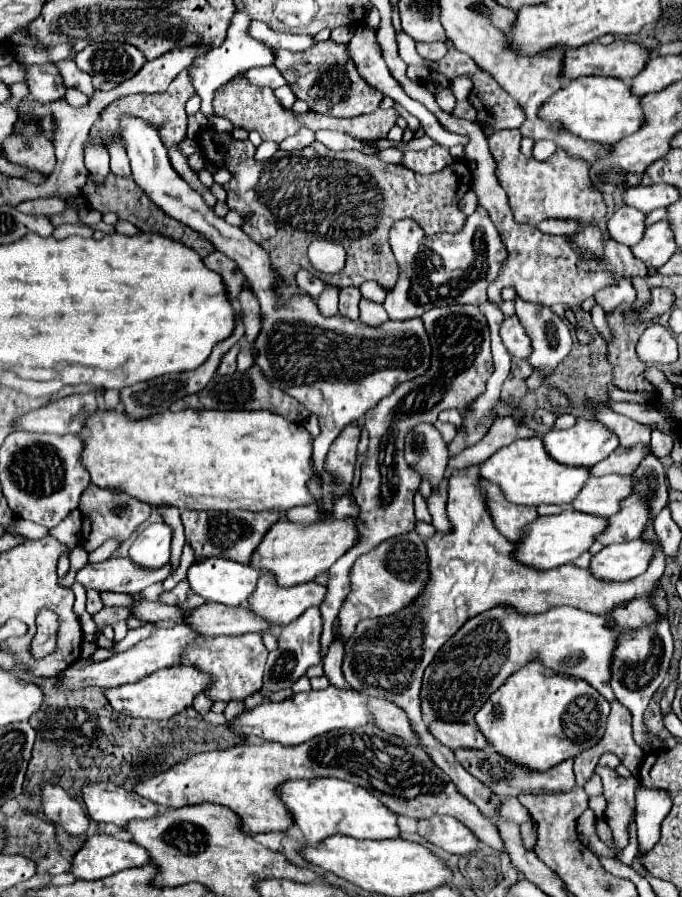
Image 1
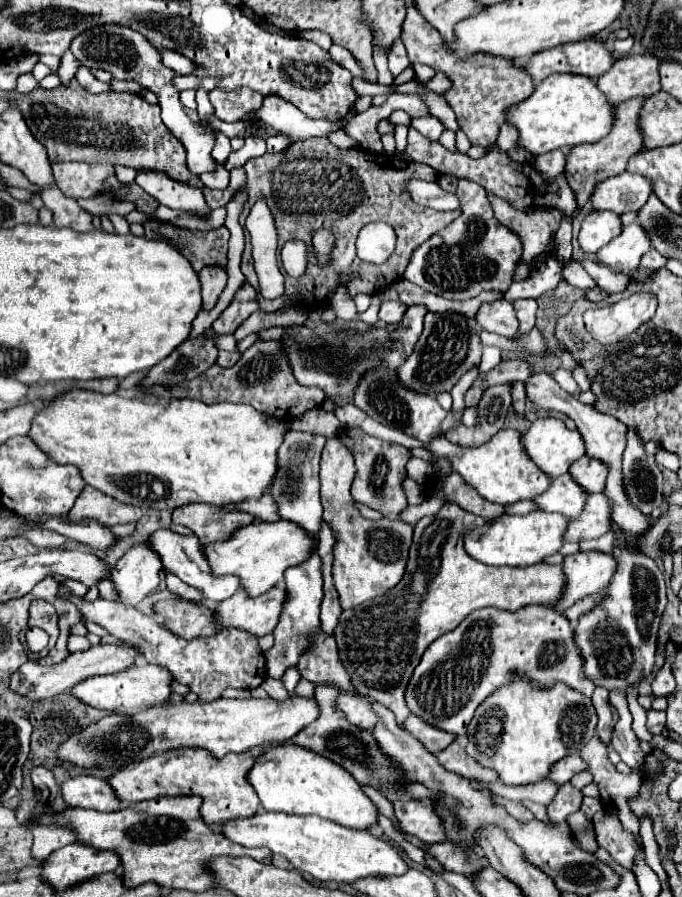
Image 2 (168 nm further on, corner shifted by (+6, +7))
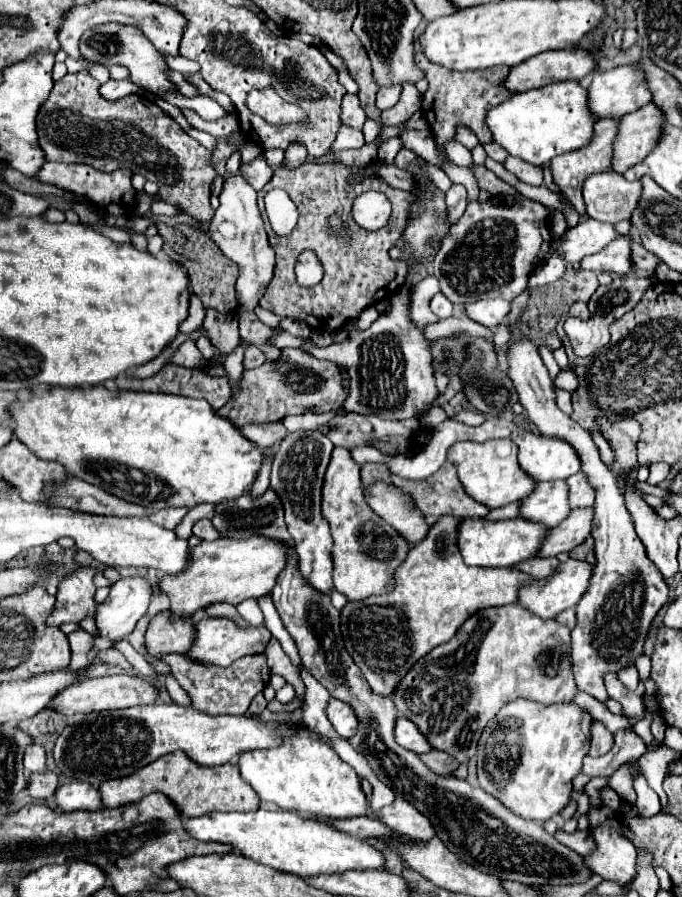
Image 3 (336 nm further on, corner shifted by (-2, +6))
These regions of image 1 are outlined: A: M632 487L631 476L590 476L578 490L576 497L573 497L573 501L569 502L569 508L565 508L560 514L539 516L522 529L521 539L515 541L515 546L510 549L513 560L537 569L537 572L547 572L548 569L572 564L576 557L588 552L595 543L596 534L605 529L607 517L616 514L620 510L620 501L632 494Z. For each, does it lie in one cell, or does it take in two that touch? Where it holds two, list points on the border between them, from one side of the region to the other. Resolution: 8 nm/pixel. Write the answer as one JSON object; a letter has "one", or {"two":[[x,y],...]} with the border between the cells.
{"A":{"two":[[569,508],[586,512],[589,515],[604,516],[606,518]]}}

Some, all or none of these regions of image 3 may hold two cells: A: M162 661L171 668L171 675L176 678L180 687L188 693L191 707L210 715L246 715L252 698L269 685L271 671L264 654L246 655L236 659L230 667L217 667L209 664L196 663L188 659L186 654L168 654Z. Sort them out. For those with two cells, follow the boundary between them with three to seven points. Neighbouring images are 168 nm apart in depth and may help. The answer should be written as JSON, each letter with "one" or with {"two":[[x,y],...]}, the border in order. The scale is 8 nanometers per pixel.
{"A":"one"}

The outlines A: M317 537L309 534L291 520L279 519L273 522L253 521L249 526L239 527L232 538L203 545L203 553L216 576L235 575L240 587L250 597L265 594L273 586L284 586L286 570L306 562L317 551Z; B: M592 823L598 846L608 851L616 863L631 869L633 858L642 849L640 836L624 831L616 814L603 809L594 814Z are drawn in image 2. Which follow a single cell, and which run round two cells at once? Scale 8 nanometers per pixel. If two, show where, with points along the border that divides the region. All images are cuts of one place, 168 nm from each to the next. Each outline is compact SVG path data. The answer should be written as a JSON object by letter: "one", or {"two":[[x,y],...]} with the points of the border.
{"A":"one","B":"one"}

